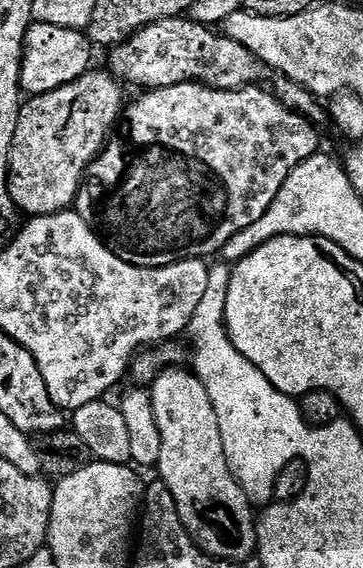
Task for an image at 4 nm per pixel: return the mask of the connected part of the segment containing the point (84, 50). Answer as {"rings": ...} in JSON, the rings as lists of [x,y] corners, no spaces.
{"rings":[[[31,22],[24,38],[24,56],[20,66],[20,85],[29,96],[50,93],[62,85],[80,79],[93,66],[94,45],[87,34],[78,29],[62,29],[59,25]]]}

